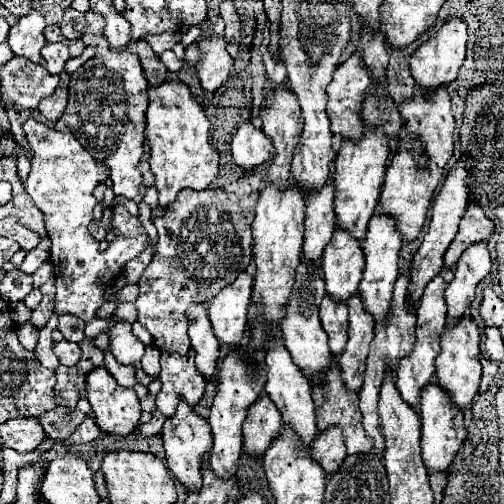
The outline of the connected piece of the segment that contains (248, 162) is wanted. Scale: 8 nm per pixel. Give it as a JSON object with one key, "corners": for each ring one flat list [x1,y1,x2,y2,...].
{"corners":[[242,122,232,138,232,156,238,166,246,172,252,170,256,164,264,164,272,160,274,146,264,130,256,128,252,122]]}

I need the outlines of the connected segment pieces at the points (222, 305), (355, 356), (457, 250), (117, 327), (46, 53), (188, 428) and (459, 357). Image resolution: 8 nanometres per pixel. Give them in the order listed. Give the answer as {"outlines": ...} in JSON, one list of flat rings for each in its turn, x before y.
{"outlines":[[[242,272,230,286,222,288,208,304,212,330,222,344,238,346,244,338,248,322,248,306,252,298,254,278]],[[354,294,348,300,350,308,350,324,348,324,348,342,344,352,340,354,338,362,342,368,342,378,344,384,358,392,362,382,364,382,364,370,366,370,366,356,368,356,368,346,374,336,374,316,366,312,362,306,360,294]],[[470,200,468,208,464,212,464,218,460,220,460,230,446,250,444,266,452,268,470,244,474,244,478,240,488,240,492,232,494,232,494,222,486,216,484,208,480,208,478,202]],[[114,324,108,332,110,350,120,364,136,364,144,356,144,344,132,334,130,324]],[[64,42,46,44,42,48,42,58,46,60,46,68,50,74,60,74,60,72,64,72,64,64,70,58,70,52]],[[180,400,176,414,170,416,164,422,162,428,162,440,164,440,164,452,166,452,166,464,174,472,174,476,188,488,198,490,202,486,202,456,212,448,212,436,210,436,210,424,206,418,202,418,198,412,194,412,188,402]],[[464,316,456,320,456,324,444,328,440,336,440,354,436,358,436,376,436,382,448,390,458,408,472,404,480,386,480,328,470,316]]]}

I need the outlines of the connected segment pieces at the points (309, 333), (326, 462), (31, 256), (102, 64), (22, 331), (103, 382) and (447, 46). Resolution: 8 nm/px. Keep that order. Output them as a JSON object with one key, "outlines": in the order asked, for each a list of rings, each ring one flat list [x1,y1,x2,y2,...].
{"outlines":[[[304,256,296,268,296,280,292,286,292,296,286,304,286,314,282,318,282,336,284,336,284,346,286,350,292,354,292,360,302,368,302,372,308,376,308,380,312,380,312,376,316,372,324,372,324,368,328,368,332,364,332,352,328,348,328,336,318,320,318,308,322,298,326,296,326,288,324,288,324,276,322,276,322,268,308,262]],[[328,428,328,432,320,432,312,442,312,456,322,464,328,474,336,472,342,460,346,458,340,428]],[[42,238,40,244,38,244,32,252,28,252,28,256,24,258,24,262,22,262,18,268,20,268,22,272,26,272,26,274,34,274,36,268,38,268,44,260,48,260,48,256,50,256,50,238]],[[92,10,84,14,86,28,82,34,84,46,94,46,96,56,82,64,70,80,70,100,62,118,54,124,58,130,70,130,80,144,98,162,110,166,112,190,116,196,142,202,146,188,142,186,142,174,138,162,142,158,144,144,144,114,146,114,146,76,140,68,136,54,124,50,116,52,104,38,104,18]],[[26,322,22,326,18,326,18,338,20,338,20,344,28,350,34,350,36,348,36,342,38,342,38,330]],[[98,366,88,372,86,398,92,404,92,412,94,412,94,418,96,418,96,424,100,430,104,430,108,434,126,436,138,426,142,410,140,410,140,400,138,400,136,392,132,388,122,388,104,366]],[[452,16,442,24,442,28,434,36,430,36,430,40,422,42,414,50,414,54,410,58,410,70,412,70,414,80,420,84,420,88,430,90,440,84,450,84,456,78,456,74,464,62,466,40,468,40,468,24,462,18]]]}

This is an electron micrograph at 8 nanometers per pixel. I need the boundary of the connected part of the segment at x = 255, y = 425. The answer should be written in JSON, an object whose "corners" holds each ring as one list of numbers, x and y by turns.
{"corners":[[260,396,252,406,248,406,246,420,242,424,246,452,250,456,264,456,266,448,276,438,280,426,280,410,268,396]]}

